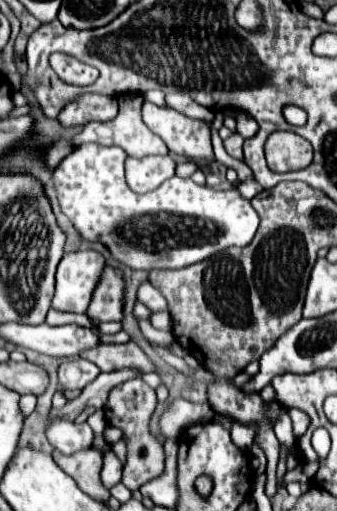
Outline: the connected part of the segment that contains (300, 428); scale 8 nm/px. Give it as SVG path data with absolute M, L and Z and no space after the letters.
M287 409L287 415L293 421L293 433L295 433L295 437L301 437L307 431L307 427L309 427L309 417L303 411L299 411L299 409Z

